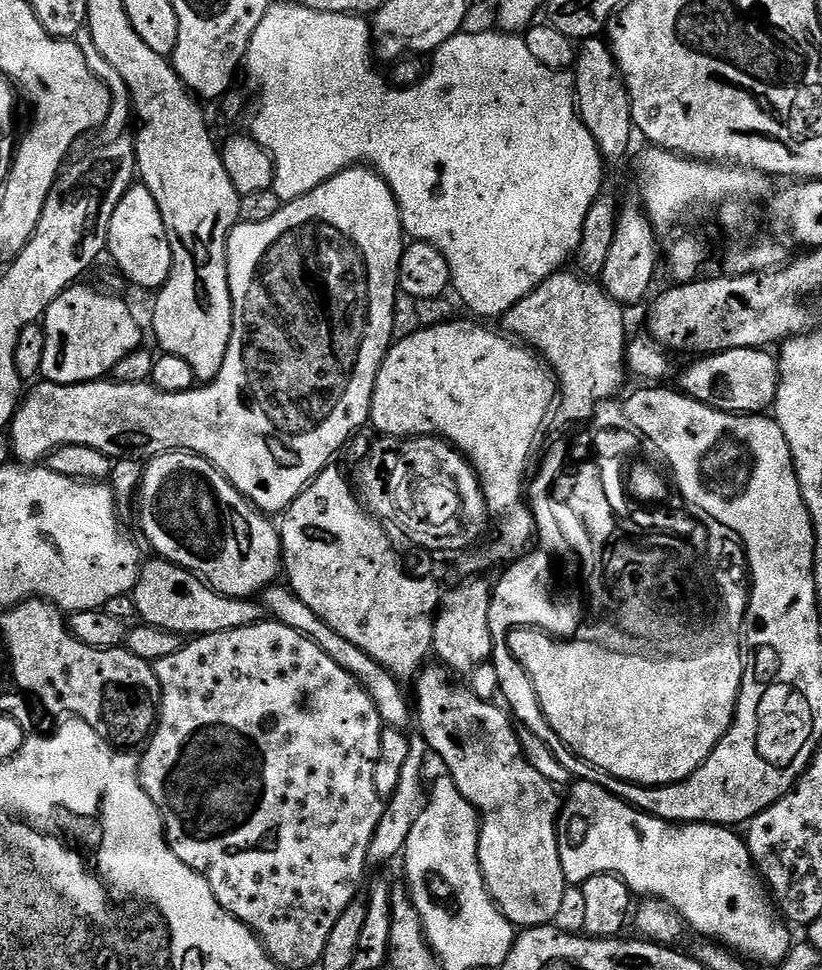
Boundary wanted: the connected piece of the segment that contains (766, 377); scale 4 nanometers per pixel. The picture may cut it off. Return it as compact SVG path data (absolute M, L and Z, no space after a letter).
M732 348L730 351L705 355L683 372L679 387L692 400L710 405L721 412L736 415L767 413L776 403L780 381L777 357L770 353L763 348Z

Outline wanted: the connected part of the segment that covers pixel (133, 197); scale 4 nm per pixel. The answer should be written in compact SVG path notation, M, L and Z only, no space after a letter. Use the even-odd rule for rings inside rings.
M143 182L133 183L122 202L118 202L114 218L110 218L106 252L109 257L112 255L117 270L140 288L159 290L170 278L172 251L168 245L168 231L162 222L158 202L154 202L154 194L146 190Z

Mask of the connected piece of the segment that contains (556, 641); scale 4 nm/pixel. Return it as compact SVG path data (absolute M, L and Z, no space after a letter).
M515 628L508 636L508 651L520 663L522 670L526 670L534 686L534 694L538 694L542 714L546 714L554 734L562 738L562 742L575 756L579 756L580 759L614 778L645 780L645 782L665 780L668 784L677 784L687 780L704 765L706 758L716 749L720 739L728 733L728 728L736 717L736 703L740 697L740 687L744 677L745 660L743 658L736 660L736 652L732 652L732 648L716 648L716 652L708 652L708 656L700 656L700 660L660 660L660 664L652 664L652 660L628 660L628 656L612 656L612 652L600 652L600 648L588 648L588 638L557 638L555 635L534 628Z

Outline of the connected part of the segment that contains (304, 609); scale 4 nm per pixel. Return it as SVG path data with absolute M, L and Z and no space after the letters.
M280 582L268 585L262 593L262 608L267 615L268 612L272 615L269 617L275 623L285 624L298 630L298 634L310 638L321 650L330 654L330 658L334 658L334 662L338 662L338 666L342 666L342 670L349 672L364 687L366 694L370 694L381 721L387 727L407 729L408 716L410 720L410 700L409 697L408 700L404 697L404 692L400 689L403 688L401 681L391 676L385 668L378 662L374 662L362 650L358 650L358 646L354 646L354 642L346 642L346 638L342 638L342 634L338 634L326 622L322 622L318 618L318 614L314 614L314 610L310 610L310 606L306 606L306 602L298 599L291 588Z

